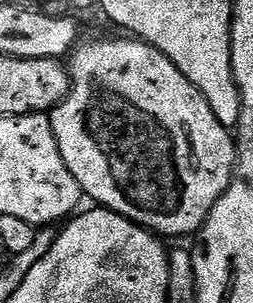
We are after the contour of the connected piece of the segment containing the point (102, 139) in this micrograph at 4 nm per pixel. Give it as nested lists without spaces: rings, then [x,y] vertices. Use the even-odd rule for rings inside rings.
[[[124,37],[128,39],[92,39],[81,42],[73,50],[70,56],[70,74],[72,76],[72,87],[68,95],[57,107],[50,112],[54,137],[58,141],[58,149],[62,153],[62,161],[66,161],[66,169],[74,173],[74,181],[78,181],[81,192],[93,200],[93,204],[106,207],[108,210],[126,217],[130,221],[139,223],[141,227],[147,227],[149,231],[161,236],[189,235],[195,236],[208,219],[209,213],[214,205],[224,196],[226,189],[232,184],[232,176],[236,170],[236,145],[234,135],[229,128],[214,117],[214,109],[206,105],[206,97],[182,73],[176,66],[162,54],[157,47],[151,47],[135,37]]]

